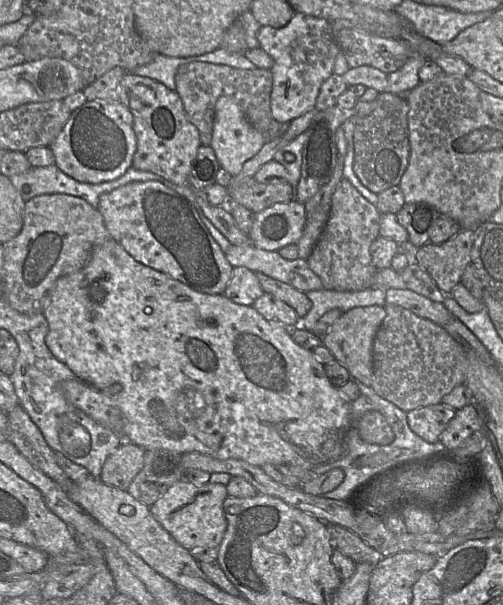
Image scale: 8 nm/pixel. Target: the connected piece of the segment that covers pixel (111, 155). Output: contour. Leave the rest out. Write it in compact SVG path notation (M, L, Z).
M88 100L71 115L50 144L55 164L73 179L97 184L121 177L133 164L137 149L133 115L120 101Z

